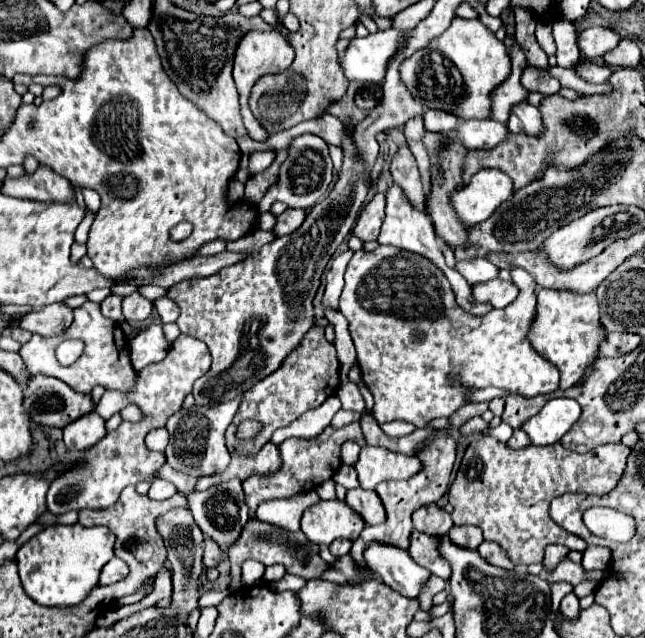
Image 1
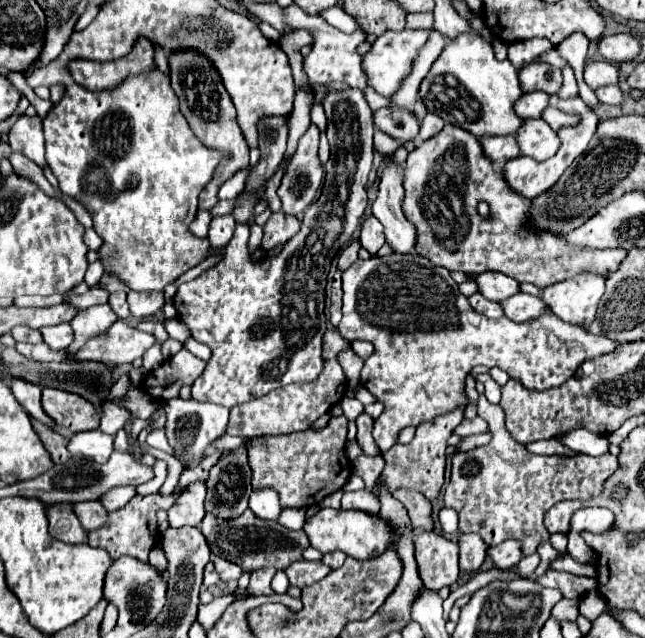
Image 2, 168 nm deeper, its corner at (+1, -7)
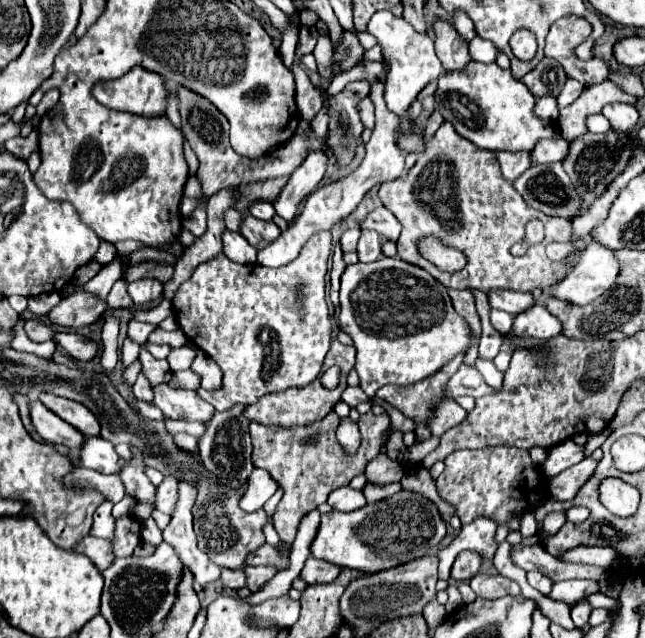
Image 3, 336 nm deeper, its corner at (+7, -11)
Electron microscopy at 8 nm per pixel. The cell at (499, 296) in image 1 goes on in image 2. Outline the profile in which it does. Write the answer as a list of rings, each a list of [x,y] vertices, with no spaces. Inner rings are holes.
[[[518,293],[514,295],[514,299],[506,299],[506,303],[502,303],[506,317],[510,317],[516,323],[524,323],[524,321],[532,321],[540,315],[550,313],[550,307],[544,299],[528,295],[528,293]]]

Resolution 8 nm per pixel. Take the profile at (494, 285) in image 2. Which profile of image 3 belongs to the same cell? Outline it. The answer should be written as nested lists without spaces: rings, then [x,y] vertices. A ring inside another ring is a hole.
[[[488,291],[488,301],[490,301],[490,307],[502,309],[510,315],[518,315],[520,311],[534,305],[532,295],[522,291]]]

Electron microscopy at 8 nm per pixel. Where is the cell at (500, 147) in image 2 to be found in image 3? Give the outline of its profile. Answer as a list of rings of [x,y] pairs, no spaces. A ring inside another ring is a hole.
[[[494,151],[494,155],[496,155],[498,163],[500,163],[500,169],[502,169],[504,179],[508,179],[510,183],[520,173],[524,173],[530,167],[530,155],[528,155],[528,151],[516,151],[516,153],[510,153],[510,151]]]

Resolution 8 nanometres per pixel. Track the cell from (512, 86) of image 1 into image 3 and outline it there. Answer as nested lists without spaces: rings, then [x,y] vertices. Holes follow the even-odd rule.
[[[552,95],[540,97],[540,99],[536,101],[534,113],[540,115],[540,119],[552,119],[552,121],[556,121],[556,119],[558,119],[558,105],[556,105],[556,99],[554,99]]]

